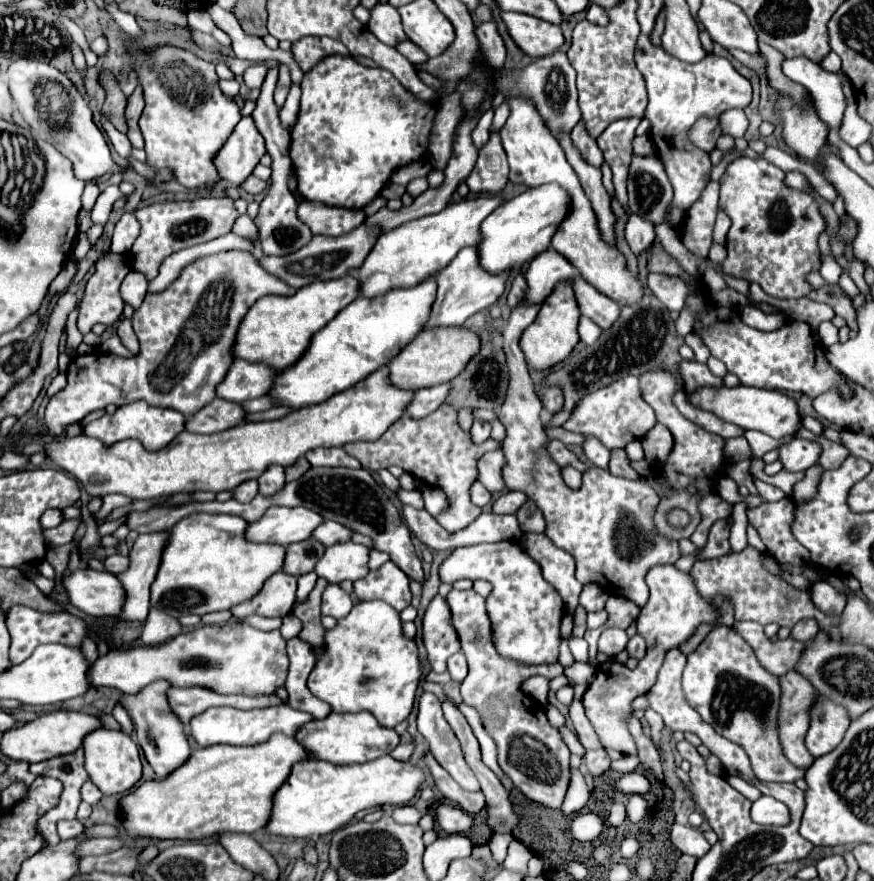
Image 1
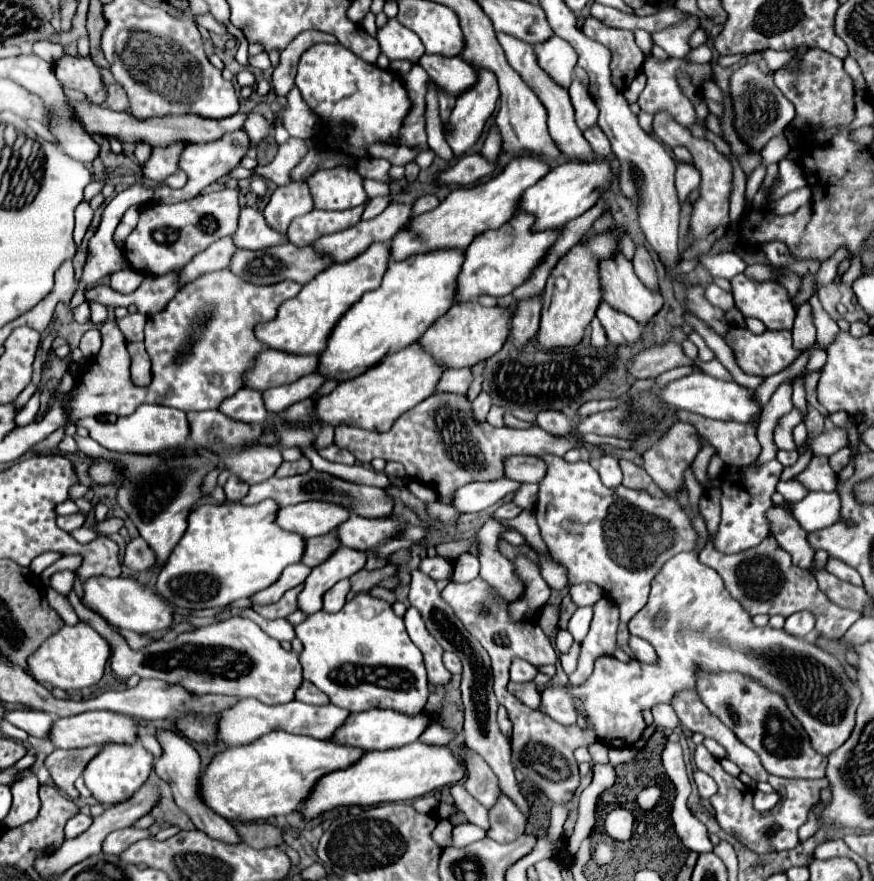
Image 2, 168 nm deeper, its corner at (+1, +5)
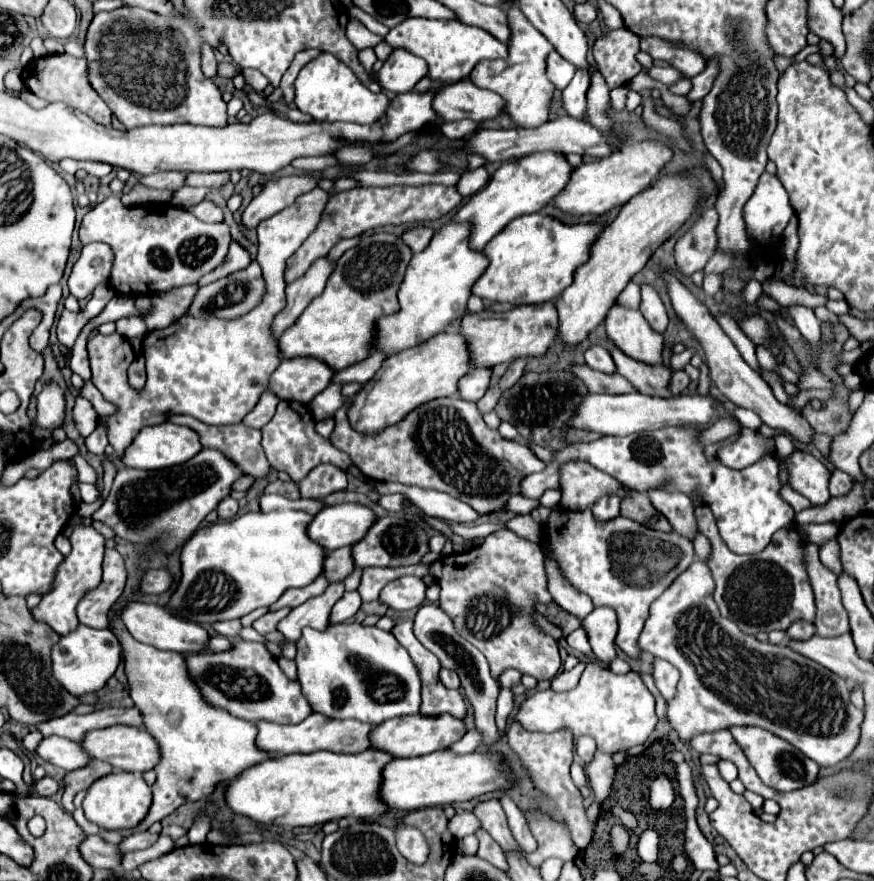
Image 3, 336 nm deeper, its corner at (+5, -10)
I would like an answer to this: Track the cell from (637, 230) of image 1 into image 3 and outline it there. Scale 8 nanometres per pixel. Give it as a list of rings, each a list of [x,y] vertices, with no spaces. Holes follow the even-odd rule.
[[[647,284],[641,286],[641,314],[645,316],[645,320],[649,322],[649,326],[655,332],[659,332],[659,334],[665,332],[667,322],[669,322],[667,310],[665,310],[661,298],[657,296],[657,292]]]

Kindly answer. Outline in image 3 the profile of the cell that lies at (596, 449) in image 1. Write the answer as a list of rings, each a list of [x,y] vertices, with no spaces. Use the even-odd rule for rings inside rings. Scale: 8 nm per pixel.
[[[605,496],[605,500],[599,500],[593,508],[591,508],[593,516],[597,522],[609,522],[613,518],[619,516],[619,500],[617,496]]]

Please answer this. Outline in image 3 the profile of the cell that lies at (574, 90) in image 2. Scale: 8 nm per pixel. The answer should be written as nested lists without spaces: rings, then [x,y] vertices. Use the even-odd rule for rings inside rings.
[[[579,68],[569,82],[569,86],[563,90],[563,108],[569,112],[569,116],[583,120],[585,118],[585,106],[587,106],[587,90],[591,86],[593,68]]]

